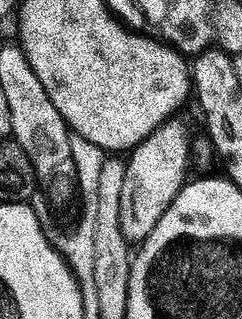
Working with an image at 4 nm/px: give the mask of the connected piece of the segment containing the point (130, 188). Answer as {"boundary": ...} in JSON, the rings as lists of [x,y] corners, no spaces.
{"boundary":[[[172,118],[154,132],[145,142],[141,142],[130,153],[127,160],[127,173],[125,174],[125,187],[121,194],[121,230],[132,246],[141,246],[157,230],[157,222],[165,218],[169,206],[179,197],[183,185],[188,183],[187,171],[191,168],[191,132],[179,121]]]}

